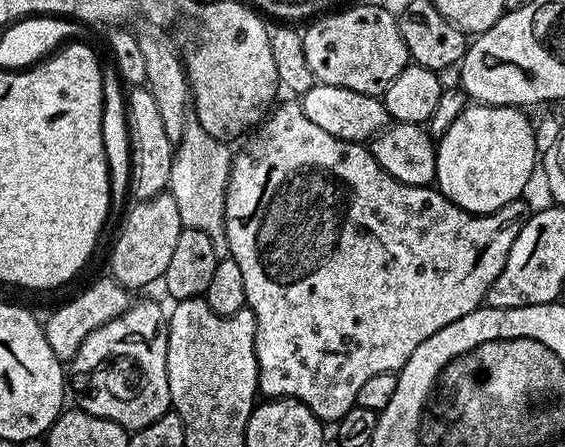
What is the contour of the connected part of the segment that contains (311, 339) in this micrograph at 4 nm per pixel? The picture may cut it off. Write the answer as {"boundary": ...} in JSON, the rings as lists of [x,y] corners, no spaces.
{"boundary":[[[299,102],[279,104],[269,111],[263,123],[243,141],[245,144],[235,149],[224,203],[228,256],[238,262],[242,269],[246,285],[246,307],[256,319],[259,395],[273,400],[297,400],[305,404],[320,421],[338,422],[350,409],[356,407],[358,390],[362,390],[362,385],[374,378],[374,374],[399,373],[410,354],[414,354],[414,350],[418,350],[418,346],[422,346],[430,334],[438,334],[442,326],[450,326],[450,322],[470,314],[485,303],[490,286],[494,278],[502,274],[510,246],[514,246],[514,238],[518,238],[518,230],[522,230],[528,221],[530,211],[525,201],[518,199],[511,200],[497,212],[467,212],[447,200],[435,187],[419,188],[398,182],[398,178],[386,174],[386,170],[378,166],[371,151],[363,143],[334,138],[334,134],[326,134],[326,130],[314,126],[314,122],[306,118]]]}

